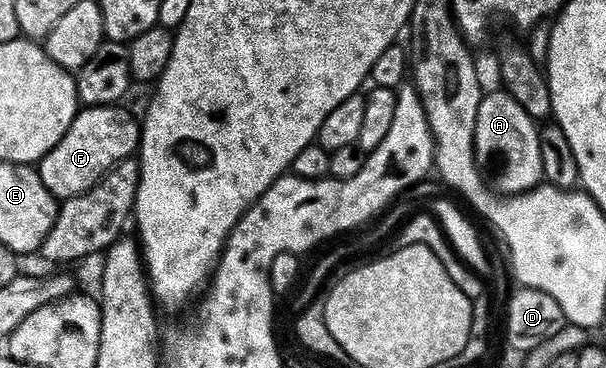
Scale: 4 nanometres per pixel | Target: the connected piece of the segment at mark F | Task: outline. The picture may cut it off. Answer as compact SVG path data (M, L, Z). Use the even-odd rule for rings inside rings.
M126 105L83 106L69 124L65 136L53 144L45 157L40 158L37 169L41 184L49 188L55 199L72 198L97 184L119 162L132 157L139 149L140 119L126 110Z

